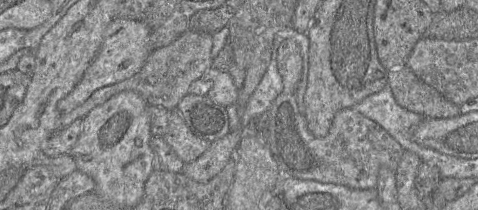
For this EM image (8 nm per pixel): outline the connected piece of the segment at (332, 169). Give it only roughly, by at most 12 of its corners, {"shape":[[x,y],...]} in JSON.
{"shape":[[279,46],[269,109],[280,178],[376,188],[405,151],[378,123],[339,110],[317,138],[298,110],[300,46]]}

